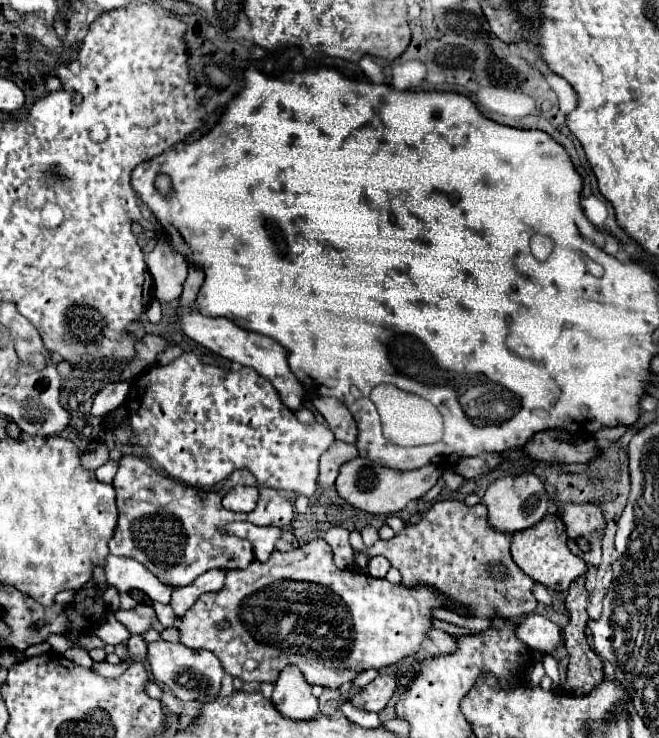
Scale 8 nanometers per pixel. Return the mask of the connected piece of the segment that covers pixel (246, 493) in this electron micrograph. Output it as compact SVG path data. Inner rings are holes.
M241 488L239 494L235 494L235 502L229 502L231 510L235 512L249 512L255 508L259 498L259 488Z

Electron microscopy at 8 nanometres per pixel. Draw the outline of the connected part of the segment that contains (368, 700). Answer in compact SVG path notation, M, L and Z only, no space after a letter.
M383 674L383 676L377 676L373 682L369 682L369 686L361 688L359 692L355 692L349 698L349 702L355 708L379 714L385 708L385 704L389 702L389 698L395 692L395 688L397 688L395 674Z

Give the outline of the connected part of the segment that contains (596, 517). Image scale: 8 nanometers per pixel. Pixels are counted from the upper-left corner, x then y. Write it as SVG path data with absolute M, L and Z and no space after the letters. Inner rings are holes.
M557 504L559 512L563 512L563 522L567 528L567 534L577 540L579 536L589 536L591 530L603 530L605 518L601 514L601 508L595 504Z

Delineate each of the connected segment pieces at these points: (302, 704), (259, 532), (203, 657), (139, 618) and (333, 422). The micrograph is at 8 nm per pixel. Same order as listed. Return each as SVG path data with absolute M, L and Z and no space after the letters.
M289 664L273 684L273 704L283 716L293 720L309 720L319 716L317 698L311 694L311 684L303 678L301 670Z
M237 522L237 524L231 524L235 526L237 532L233 532L235 536L239 538L247 538L249 542L253 542L253 550L255 550L255 558L259 562L265 562L269 560L271 552L275 550L275 542L281 538L283 530L281 528L275 528L275 526L269 526L269 528L261 528L261 526L255 526L251 522Z
M155 640L149 644L147 660L149 660L151 672L153 672L153 680L165 684L183 702L219 694L223 668L221 668L221 662L217 660L217 656L213 656L213 652L201 652L201 650L185 648L181 642Z
M137 604L131 610L119 610L115 616L121 624L129 628L131 634L145 634L147 630L153 628L153 622L157 620L155 610L147 604Z
M315 396L311 402L323 414L323 418L327 420L327 424L337 440L343 440L349 444L357 442L357 424L355 424L351 412L337 398Z

